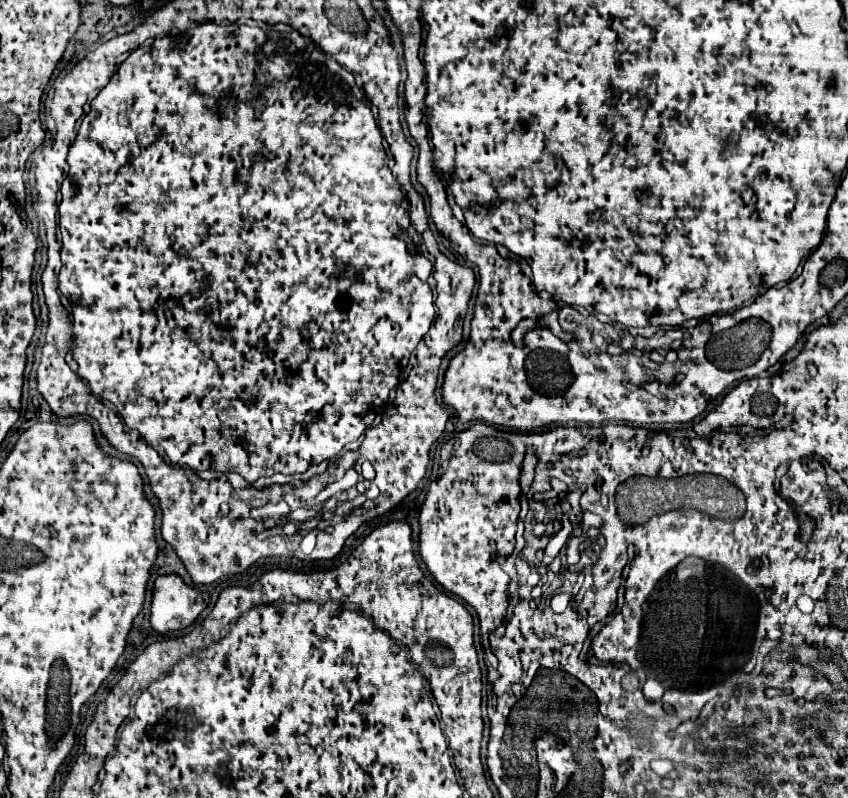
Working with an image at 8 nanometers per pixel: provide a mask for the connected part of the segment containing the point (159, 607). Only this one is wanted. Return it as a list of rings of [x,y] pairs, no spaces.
[[[179,575],[155,579],[151,601],[151,625],[159,633],[187,629],[207,607],[209,593],[189,587]]]

